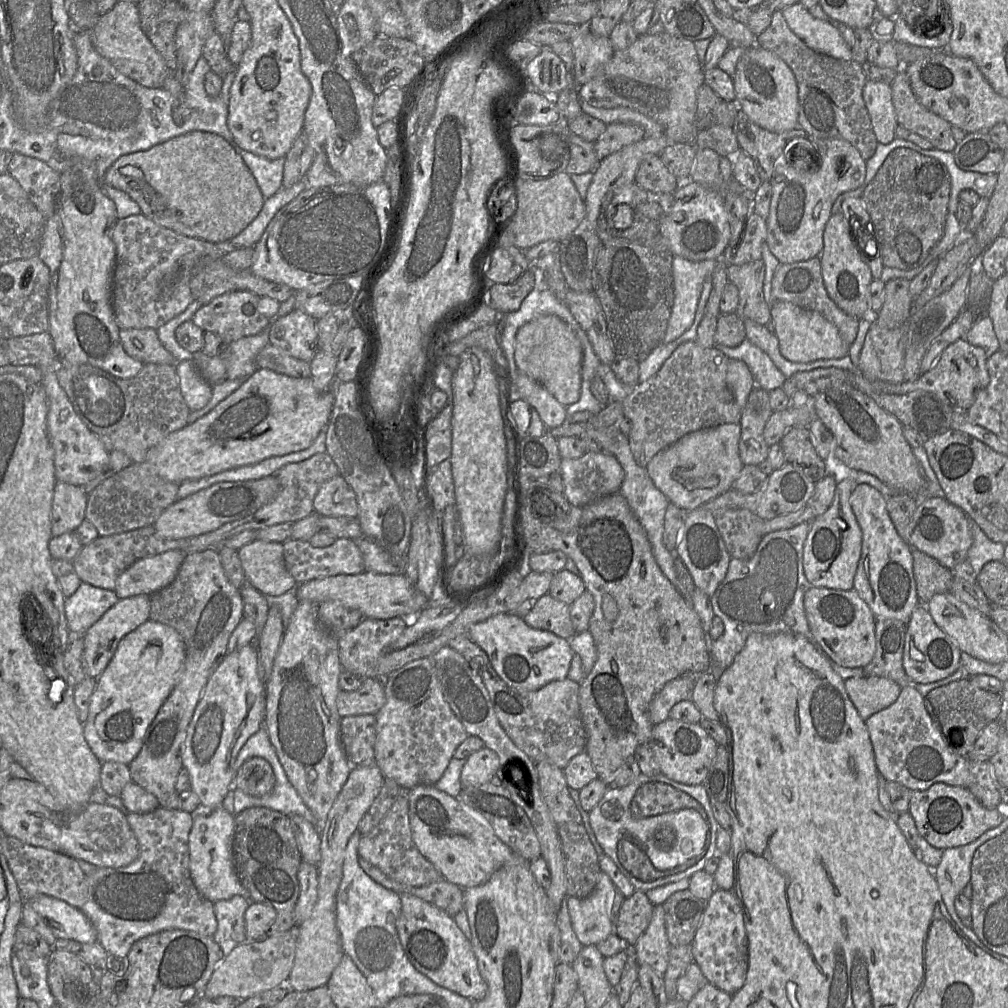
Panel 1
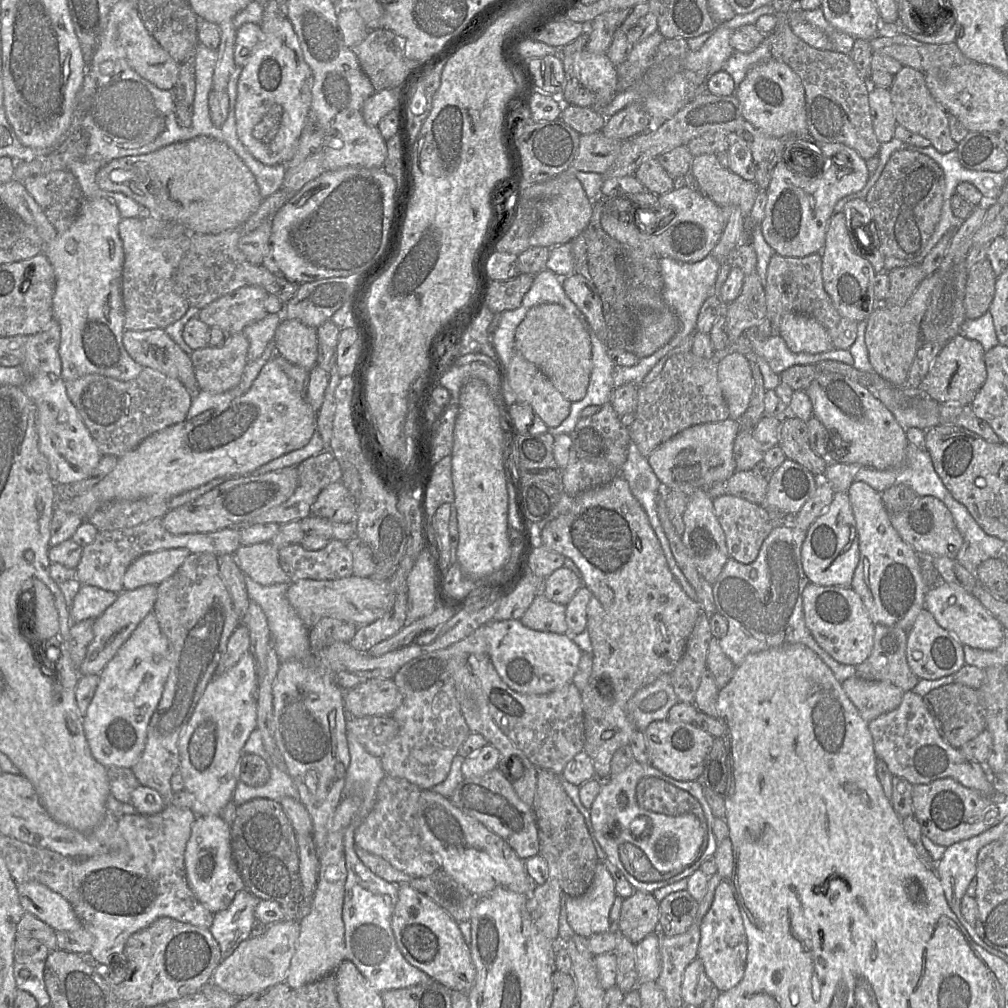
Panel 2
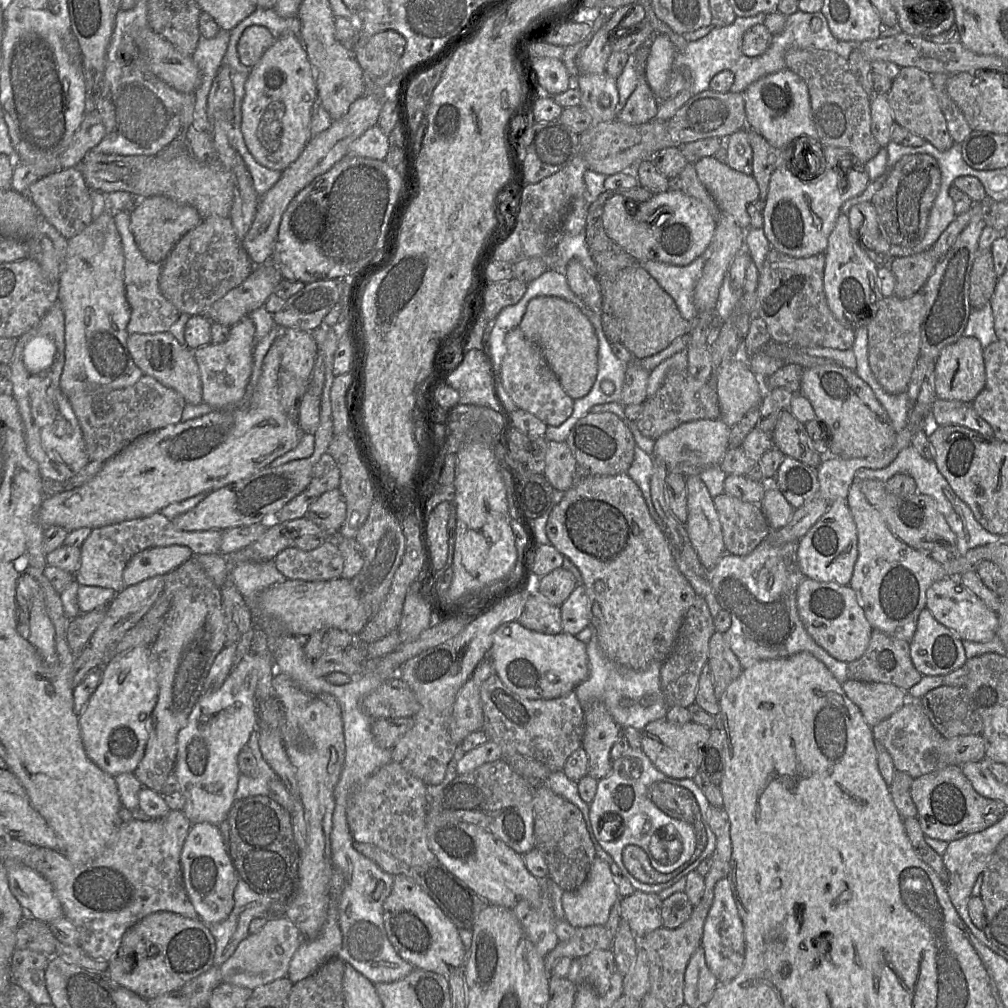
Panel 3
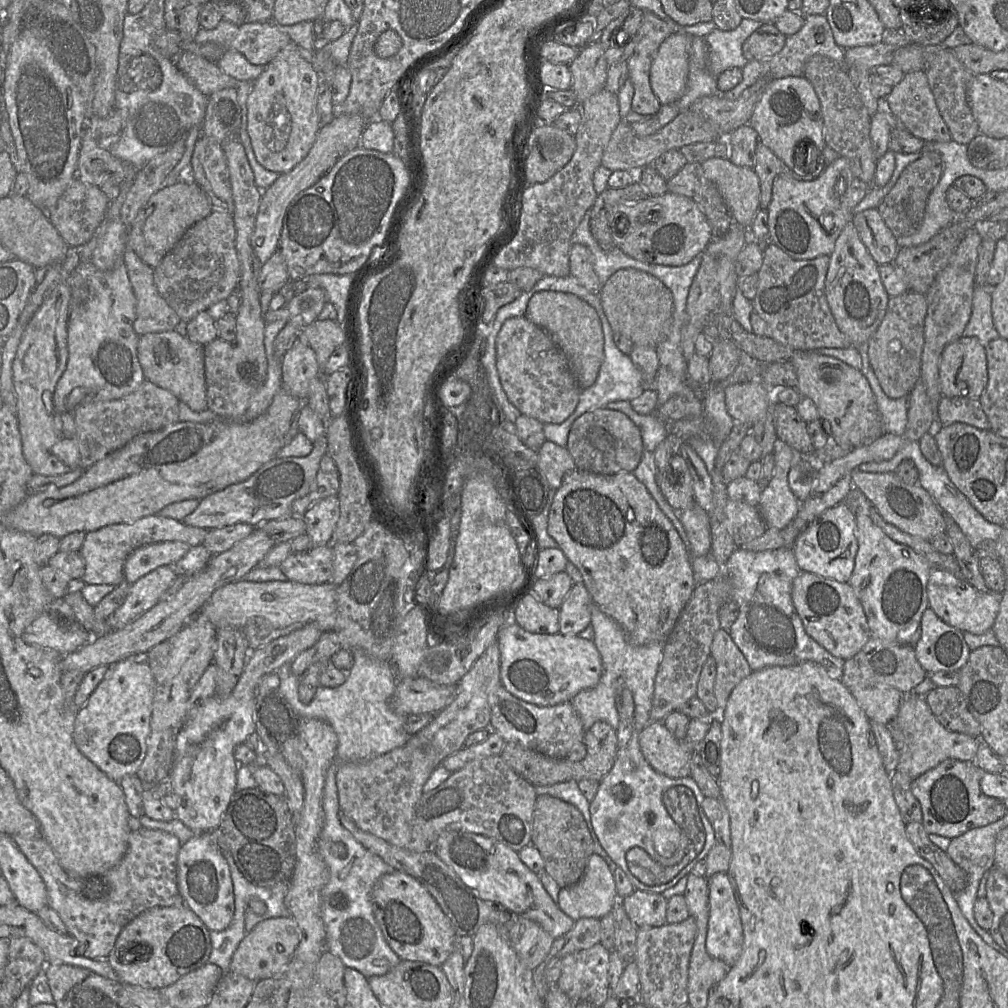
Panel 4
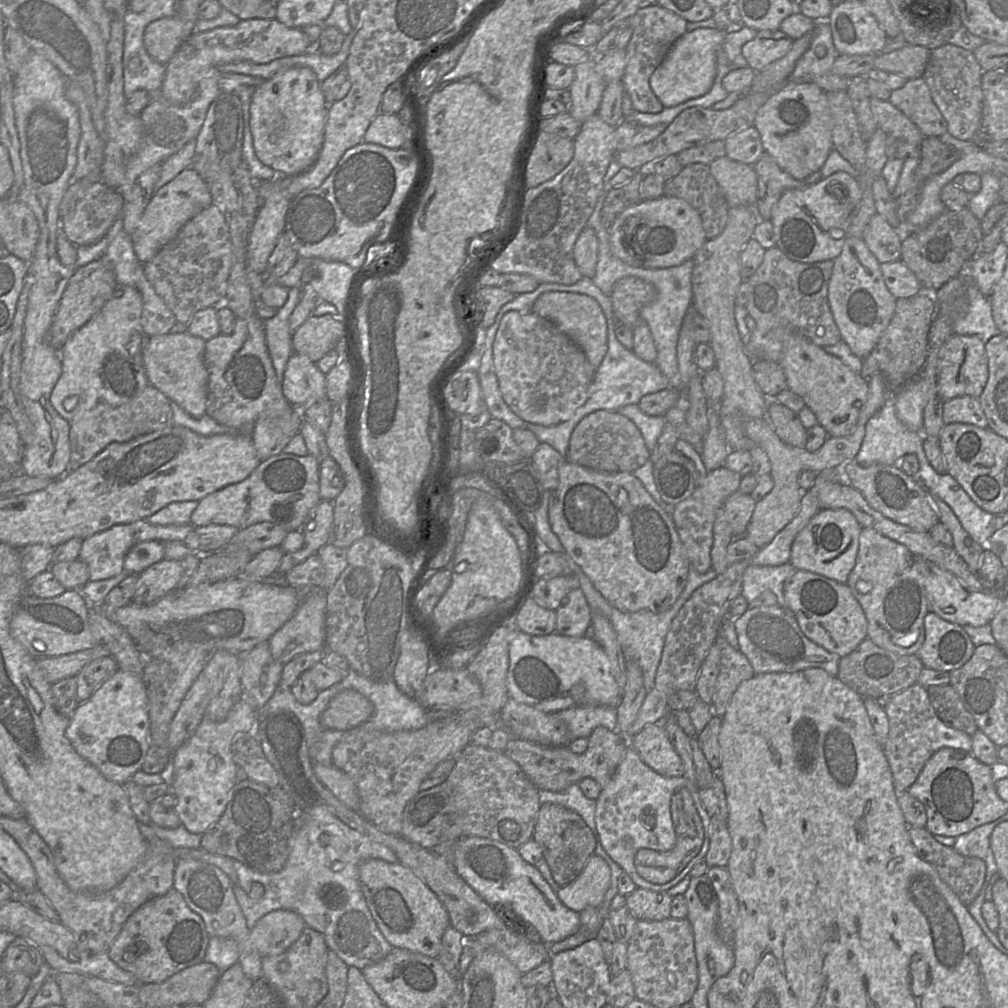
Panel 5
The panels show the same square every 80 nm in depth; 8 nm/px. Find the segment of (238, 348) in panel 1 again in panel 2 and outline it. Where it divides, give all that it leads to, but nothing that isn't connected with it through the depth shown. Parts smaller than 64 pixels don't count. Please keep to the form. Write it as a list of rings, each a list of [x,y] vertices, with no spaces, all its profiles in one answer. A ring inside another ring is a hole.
[[[268,313],[262,320],[244,328],[242,333],[249,341],[247,362],[255,361],[263,354],[282,319],[281,313]]]

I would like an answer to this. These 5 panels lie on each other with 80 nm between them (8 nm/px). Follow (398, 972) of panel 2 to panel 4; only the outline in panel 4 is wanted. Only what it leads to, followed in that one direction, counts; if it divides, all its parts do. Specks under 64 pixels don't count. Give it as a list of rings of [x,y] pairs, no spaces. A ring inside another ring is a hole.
[[[333,761],[327,769],[323,794],[323,809],[325,818],[324,825],[317,843],[318,853],[326,863],[330,872],[328,885],[333,882],[333,890],[330,893],[330,898],[325,898],[323,894],[321,903],[321,916],[326,929],[326,949],[329,950],[333,955],[339,957],[346,967],[356,969],[366,978],[370,978],[372,976],[381,976],[385,975],[395,966],[397,966],[401,959],[388,945],[380,927],[376,922],[373,912],[372,893],[378,880],[384,874],[394,872],[395,869],[387,864],[379,855],[365,848],[341,823],[341,809],[339,805],[338,788],[336,782],[337,766],[338,762]],[[337,842],[342,842],[346,845],[347,854],[345,857],[338,857],[332,852],[332,844]],[[330,899],[337,900],[336,912],[331,912],[330,910]]]

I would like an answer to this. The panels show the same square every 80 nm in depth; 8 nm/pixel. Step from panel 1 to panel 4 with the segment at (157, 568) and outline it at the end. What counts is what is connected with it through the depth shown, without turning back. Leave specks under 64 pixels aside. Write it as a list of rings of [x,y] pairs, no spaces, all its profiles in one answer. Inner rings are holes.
[[[160,542],[139,547],[125,561],[124,579],[133,584],[160,566],[174,566],[189,548],[190,545],[182,542]]]

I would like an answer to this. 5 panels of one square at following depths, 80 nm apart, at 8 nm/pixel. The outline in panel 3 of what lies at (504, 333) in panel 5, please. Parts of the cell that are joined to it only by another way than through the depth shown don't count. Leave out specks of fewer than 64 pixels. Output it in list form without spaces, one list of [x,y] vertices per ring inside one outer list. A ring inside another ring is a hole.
[[[518,327],[506,334],[505,345],[500,376],[506,393],[519,409],[533,414],[547,426],[560,426],[571,416],[574,400],[565,393],[539,348],[526,339]]]

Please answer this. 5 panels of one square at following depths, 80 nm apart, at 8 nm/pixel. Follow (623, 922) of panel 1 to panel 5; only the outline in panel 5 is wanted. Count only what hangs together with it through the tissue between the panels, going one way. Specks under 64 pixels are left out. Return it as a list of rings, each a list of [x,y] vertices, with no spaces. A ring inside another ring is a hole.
[[[637,887],[625,897],[631,915],[637,920],[661,921],[670,917],[673,897],[667,891]]]

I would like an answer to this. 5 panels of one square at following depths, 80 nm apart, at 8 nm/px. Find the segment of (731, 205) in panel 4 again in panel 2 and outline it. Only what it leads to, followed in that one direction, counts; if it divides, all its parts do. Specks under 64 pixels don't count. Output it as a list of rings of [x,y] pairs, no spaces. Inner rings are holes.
[[[716,154],[694,156],[690,174],[697,188],[719,206],[738,206],[746,217],[749,216],[759,192],[755,181],[745,180],[723,167]]]

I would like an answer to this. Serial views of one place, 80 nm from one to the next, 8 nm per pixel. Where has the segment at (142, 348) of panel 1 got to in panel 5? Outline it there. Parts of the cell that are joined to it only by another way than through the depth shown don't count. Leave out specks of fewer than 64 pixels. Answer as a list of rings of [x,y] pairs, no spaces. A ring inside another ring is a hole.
[[[167,333],[148,339],[143,349],[143,364],[149,384],[178,404],[195,419],[206,414],[208,373],[204,363],[206,341],[185,333]]]

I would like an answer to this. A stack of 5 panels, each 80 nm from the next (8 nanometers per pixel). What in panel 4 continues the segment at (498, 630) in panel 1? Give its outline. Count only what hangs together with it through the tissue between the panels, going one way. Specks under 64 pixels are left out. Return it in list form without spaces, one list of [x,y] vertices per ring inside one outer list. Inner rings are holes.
[[[507,622],[497,633],[500,650],[500,679],[515,697],[537,706],[570,701],[581,690],[599,682],[602,661],[593,640],[577,635],[534,634],[516,622]]]

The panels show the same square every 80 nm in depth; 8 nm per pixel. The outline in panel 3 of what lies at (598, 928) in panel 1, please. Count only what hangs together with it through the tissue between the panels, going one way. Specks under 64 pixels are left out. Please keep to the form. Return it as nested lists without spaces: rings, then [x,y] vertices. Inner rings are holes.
[[[597,856],[585,882],[576,890],[563,892],[565,920],[575,928],[604,926],[618,900],[618,885],[610,865]]]

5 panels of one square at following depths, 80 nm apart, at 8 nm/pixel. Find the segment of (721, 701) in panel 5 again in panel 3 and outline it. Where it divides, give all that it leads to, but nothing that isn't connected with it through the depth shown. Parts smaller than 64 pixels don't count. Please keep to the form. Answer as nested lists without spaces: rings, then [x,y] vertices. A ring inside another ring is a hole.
[[[715,632],[710,638],[707,663],[713,672],[715,696],[719,699],[743,671],[737,656],[724,640],[723,633]]]

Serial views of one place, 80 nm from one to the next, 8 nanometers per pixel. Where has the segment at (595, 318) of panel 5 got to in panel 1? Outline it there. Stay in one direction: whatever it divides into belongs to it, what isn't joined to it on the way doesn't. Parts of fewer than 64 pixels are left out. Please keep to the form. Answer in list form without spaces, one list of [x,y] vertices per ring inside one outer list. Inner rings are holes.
[[[536,317],[521,326],[516,333],[514,357],[517,369],[540,383],[563,406],[568,407],[579,400],[581,346],[572,329],[555,317]]]

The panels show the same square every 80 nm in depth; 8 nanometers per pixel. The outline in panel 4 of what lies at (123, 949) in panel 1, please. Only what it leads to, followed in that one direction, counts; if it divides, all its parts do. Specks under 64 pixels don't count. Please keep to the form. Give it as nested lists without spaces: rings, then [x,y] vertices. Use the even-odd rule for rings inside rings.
[[[141,827],[131,831],[127,850],[122,859],[109,870],[84,878],[73,877],[60,865],[58,858],[43,838],[12,837],[15,844],[40,874],[47,891],[48,905],[61,917],[67,933],[79,943],[79,953],[90,959],[107,959],[122,929],[147,909],[161,906],[186,905],[177,884],[177,857],[181,847],[179,839],[159,829]]]

